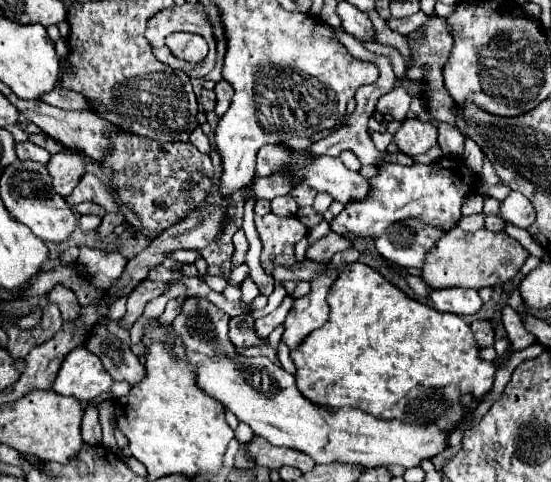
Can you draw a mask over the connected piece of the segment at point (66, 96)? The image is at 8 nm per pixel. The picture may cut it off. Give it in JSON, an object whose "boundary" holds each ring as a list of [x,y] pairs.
{"boundary":[[[56,87],[52,89],[50,93],[42,95],[40,97],[42,101],[54,105],[54,107],[60,107],[60,109],[66,109],[66,111],[84,111],[84,109],[92,109],[92,103],[88,103],[88,99],[76,91],[68,91],[68,89],[62,89],[62,87]]]}

